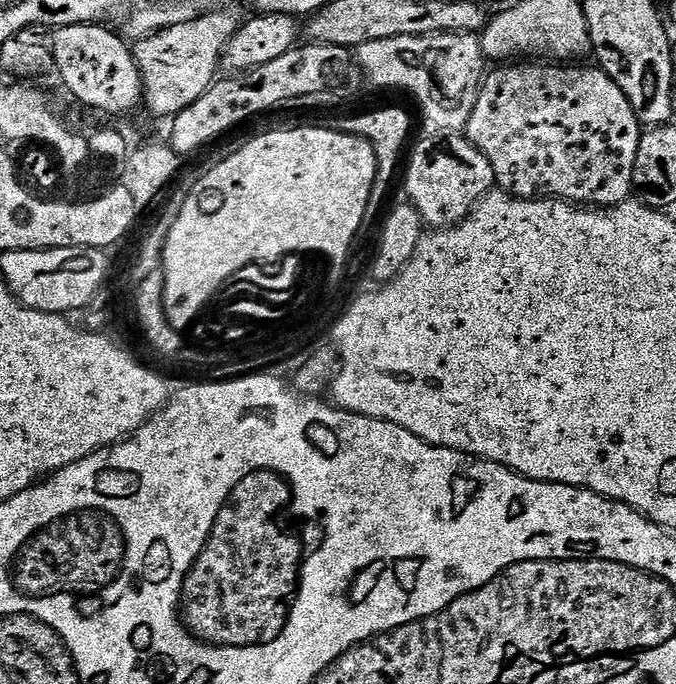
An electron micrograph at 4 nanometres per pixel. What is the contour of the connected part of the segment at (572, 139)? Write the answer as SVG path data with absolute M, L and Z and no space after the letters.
M512 62L501 72L492 72L483 77L478 102L474 102L474 110L470 114L470 122L464 127L463 135L468 137L482 154L494 166L495 187L501 192L509 192L520 200L534 200L537 198L555 198L566 200L577 206L595 206L596 208L614 208L623 200L629 199L634 192L634 170L638 158L638 142L642 135L642 125L634 114L634 106L622 94L618 82L610 78L599 66L592 68L580 68L584 66L565 66L560 62Z

